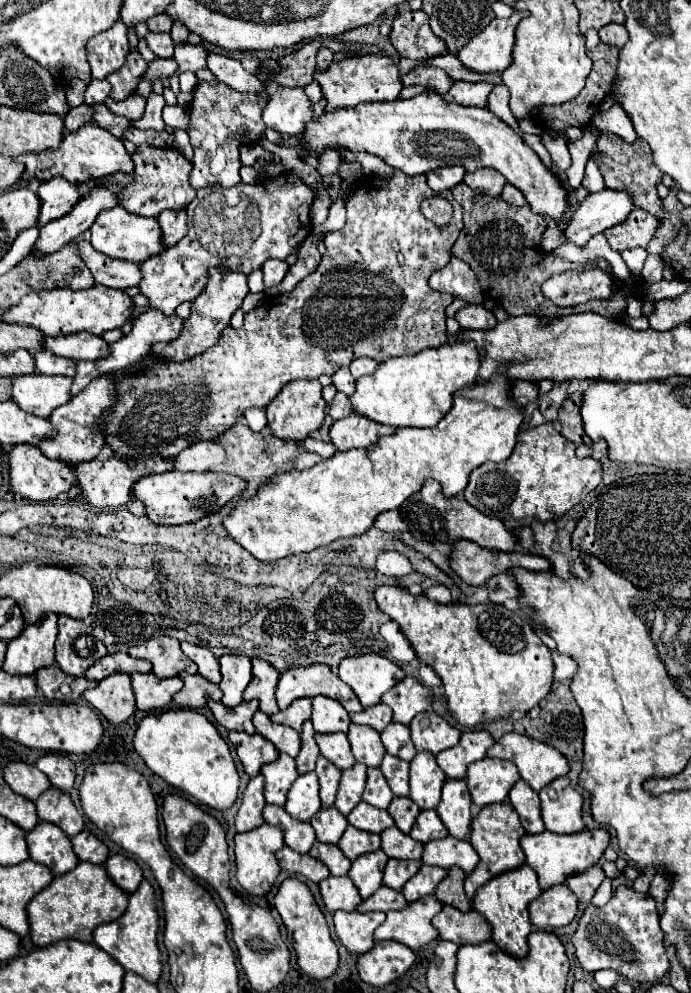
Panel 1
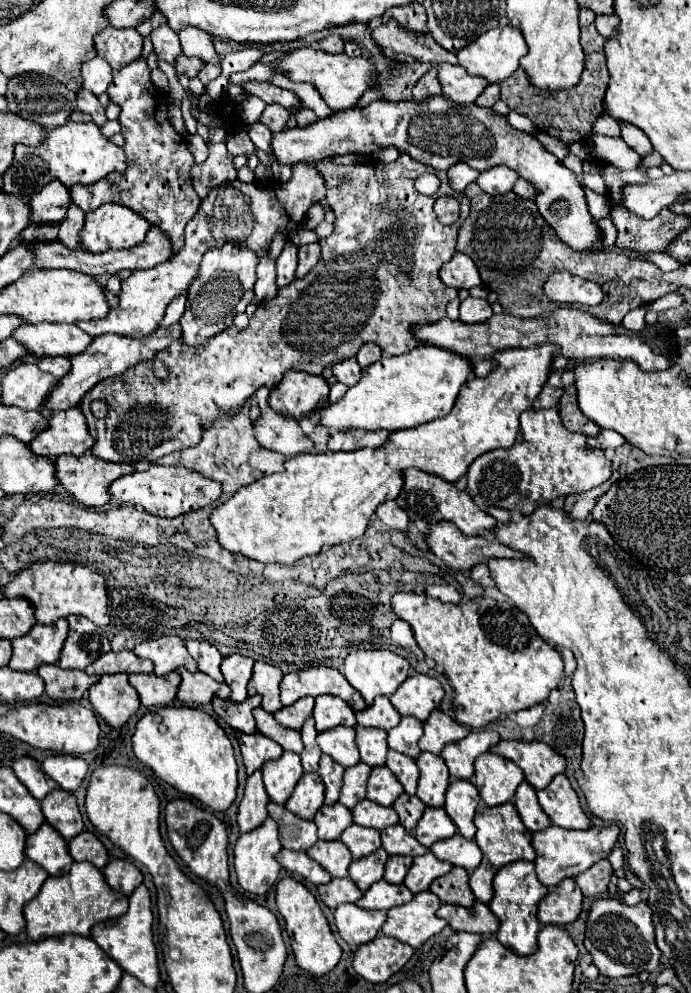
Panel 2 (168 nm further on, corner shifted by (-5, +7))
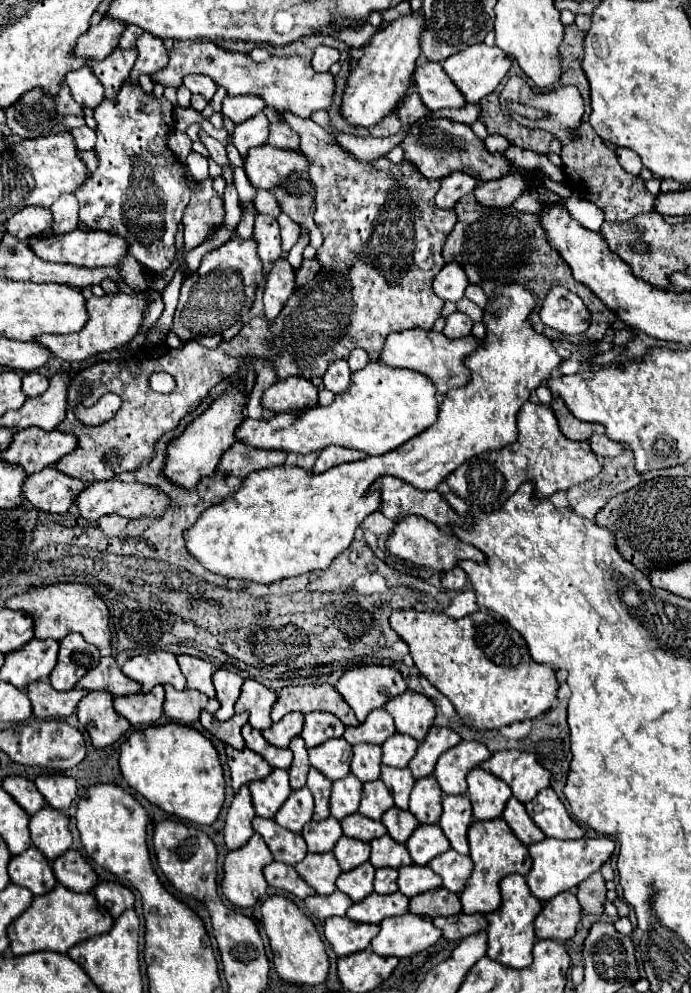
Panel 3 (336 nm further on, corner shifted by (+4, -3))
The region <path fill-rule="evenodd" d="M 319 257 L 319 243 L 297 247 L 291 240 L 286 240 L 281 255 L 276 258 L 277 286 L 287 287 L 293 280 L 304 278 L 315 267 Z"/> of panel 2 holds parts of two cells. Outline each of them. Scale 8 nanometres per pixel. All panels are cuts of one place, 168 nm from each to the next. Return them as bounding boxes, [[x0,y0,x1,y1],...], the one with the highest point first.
[[276,240,298,288],[295,244,320,278]]

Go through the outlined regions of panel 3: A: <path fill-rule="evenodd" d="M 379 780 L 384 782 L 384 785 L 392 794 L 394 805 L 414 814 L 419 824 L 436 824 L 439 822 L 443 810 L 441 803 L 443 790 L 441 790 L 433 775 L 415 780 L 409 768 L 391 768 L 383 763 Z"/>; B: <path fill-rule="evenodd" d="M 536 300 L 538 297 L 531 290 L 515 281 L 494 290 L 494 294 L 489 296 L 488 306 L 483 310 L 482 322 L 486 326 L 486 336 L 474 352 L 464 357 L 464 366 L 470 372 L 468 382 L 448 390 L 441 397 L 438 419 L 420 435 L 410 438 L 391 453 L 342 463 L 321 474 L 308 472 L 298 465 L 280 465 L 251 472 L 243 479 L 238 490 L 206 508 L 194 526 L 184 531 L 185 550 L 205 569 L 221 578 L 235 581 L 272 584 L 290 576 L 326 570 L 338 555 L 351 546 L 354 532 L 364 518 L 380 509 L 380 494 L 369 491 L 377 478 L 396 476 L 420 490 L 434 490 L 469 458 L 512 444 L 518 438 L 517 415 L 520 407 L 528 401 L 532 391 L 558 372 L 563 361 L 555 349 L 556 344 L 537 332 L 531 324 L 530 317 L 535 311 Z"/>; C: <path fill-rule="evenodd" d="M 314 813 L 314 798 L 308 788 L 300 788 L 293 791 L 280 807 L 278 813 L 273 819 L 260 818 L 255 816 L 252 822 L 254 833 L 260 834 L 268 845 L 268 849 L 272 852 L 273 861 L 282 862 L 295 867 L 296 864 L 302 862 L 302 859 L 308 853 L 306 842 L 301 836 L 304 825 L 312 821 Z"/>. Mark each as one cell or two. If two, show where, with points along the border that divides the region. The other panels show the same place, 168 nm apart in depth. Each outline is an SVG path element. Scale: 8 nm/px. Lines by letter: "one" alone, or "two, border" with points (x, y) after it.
A: two, border (415, 780), (408, 798), (409, 810)
B: one
C: two, border (273, 818), (286, 829), (300, 833)

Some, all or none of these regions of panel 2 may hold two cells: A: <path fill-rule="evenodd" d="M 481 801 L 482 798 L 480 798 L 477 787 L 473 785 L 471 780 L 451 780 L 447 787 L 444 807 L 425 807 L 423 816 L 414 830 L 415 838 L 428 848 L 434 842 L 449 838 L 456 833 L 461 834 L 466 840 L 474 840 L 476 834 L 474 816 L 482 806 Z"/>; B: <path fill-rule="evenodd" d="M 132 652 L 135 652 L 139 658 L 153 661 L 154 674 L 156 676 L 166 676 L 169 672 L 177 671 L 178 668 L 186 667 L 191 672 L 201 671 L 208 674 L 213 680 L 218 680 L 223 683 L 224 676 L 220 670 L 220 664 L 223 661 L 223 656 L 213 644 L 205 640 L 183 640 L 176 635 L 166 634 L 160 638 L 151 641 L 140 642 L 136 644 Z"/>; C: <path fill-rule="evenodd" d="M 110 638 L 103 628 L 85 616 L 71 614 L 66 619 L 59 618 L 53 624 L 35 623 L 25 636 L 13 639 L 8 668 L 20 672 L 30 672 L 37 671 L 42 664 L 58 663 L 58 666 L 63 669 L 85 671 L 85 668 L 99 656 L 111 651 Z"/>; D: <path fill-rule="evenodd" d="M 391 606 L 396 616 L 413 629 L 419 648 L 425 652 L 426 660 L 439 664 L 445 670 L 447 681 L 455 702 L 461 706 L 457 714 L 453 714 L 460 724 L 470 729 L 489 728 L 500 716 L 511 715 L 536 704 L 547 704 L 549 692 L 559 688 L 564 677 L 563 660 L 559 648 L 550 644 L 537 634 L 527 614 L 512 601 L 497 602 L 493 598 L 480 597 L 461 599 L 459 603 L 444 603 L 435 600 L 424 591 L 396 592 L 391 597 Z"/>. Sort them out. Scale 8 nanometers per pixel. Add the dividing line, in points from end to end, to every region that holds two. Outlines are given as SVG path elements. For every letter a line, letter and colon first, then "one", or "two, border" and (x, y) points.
A: two, border (444, 807), (445, 813), (458, 832)
B: two, border (186, 641), (184, 644), (186, 650), (195, 660), (198, 670)
C: two, border (67, 619), (67, 633), (60, 649), (58, 662)
D: one

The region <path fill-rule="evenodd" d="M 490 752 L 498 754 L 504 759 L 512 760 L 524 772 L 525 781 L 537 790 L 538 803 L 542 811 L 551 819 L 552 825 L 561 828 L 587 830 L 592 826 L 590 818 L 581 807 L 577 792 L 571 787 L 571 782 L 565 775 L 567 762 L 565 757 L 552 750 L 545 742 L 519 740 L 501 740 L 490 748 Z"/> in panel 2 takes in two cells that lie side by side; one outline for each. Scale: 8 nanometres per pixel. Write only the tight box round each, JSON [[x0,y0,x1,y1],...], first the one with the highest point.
[[490,740,567,791],[537,773,592,830]]

